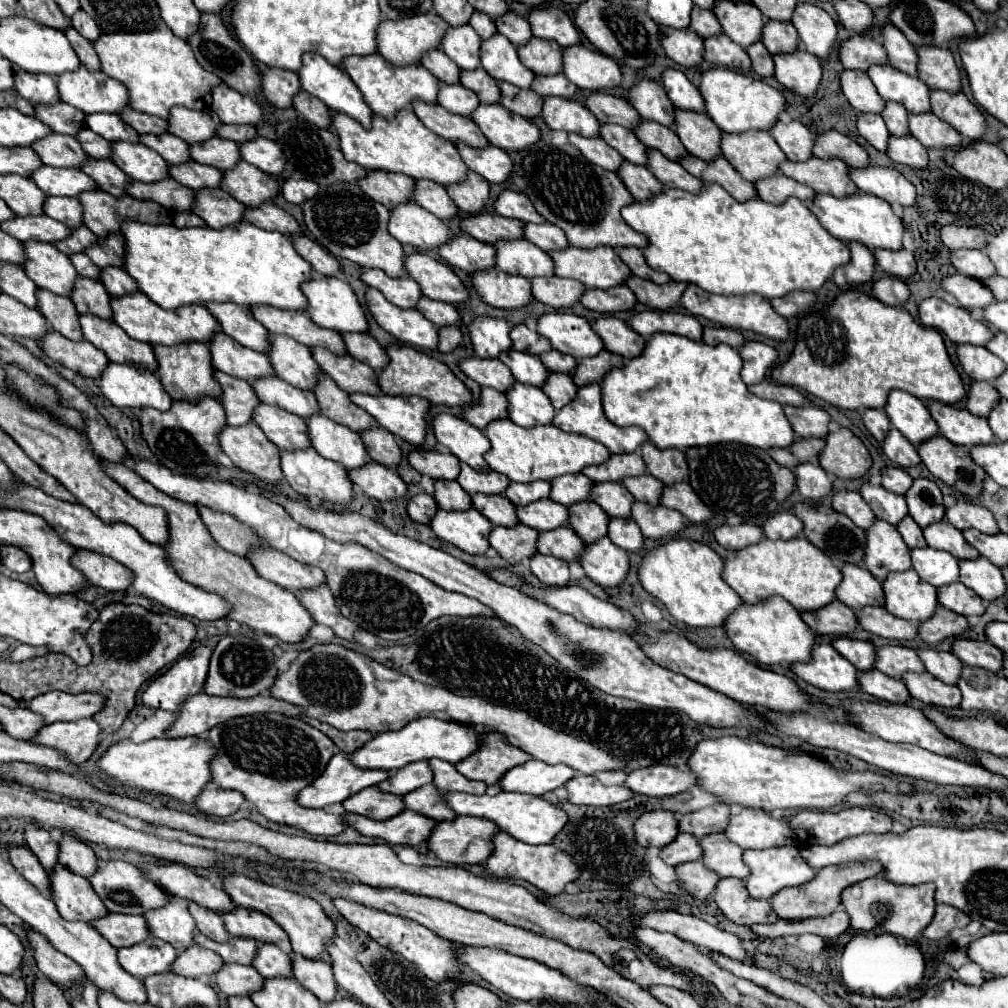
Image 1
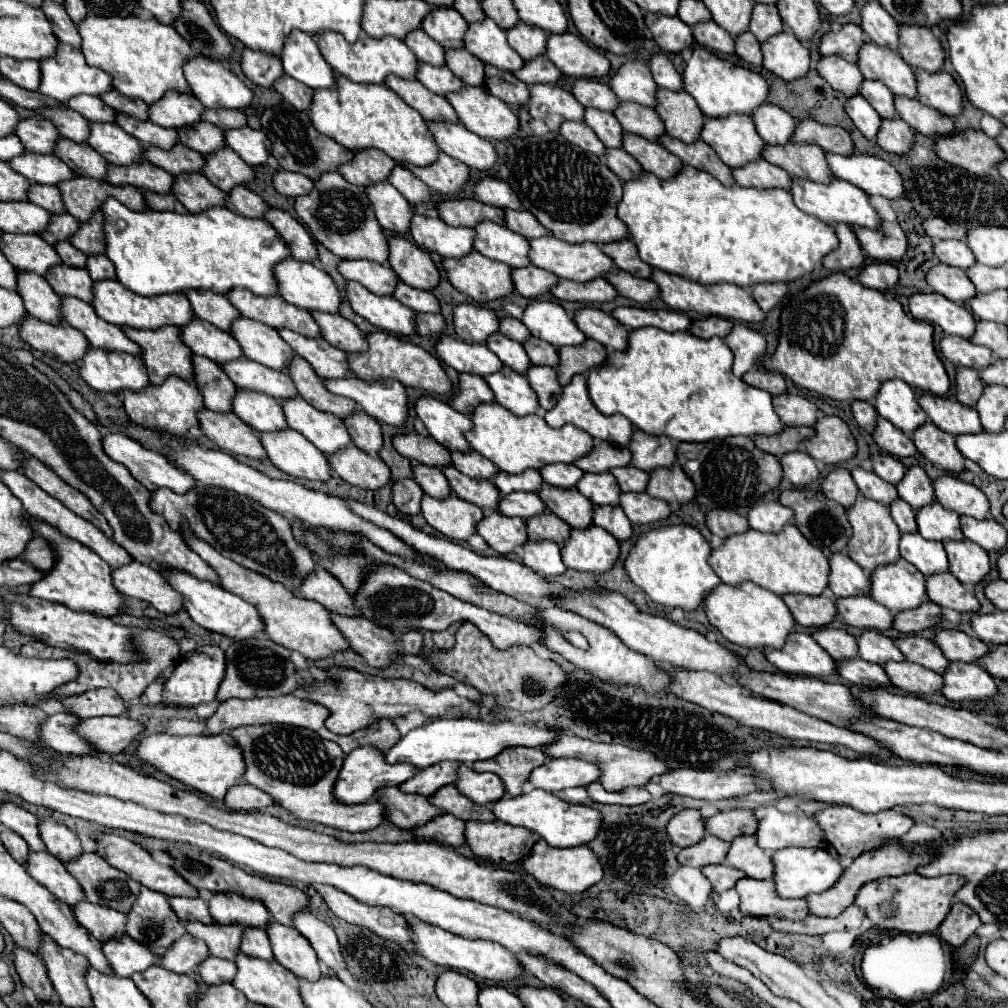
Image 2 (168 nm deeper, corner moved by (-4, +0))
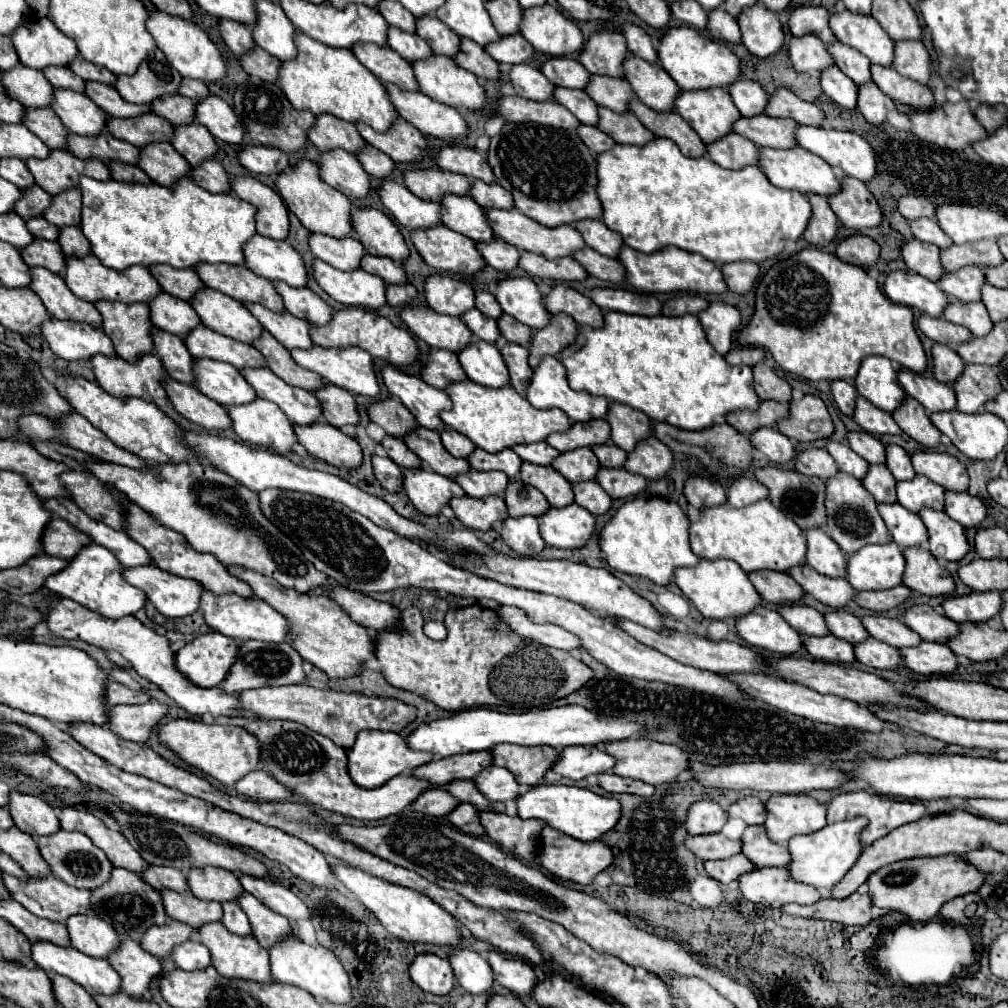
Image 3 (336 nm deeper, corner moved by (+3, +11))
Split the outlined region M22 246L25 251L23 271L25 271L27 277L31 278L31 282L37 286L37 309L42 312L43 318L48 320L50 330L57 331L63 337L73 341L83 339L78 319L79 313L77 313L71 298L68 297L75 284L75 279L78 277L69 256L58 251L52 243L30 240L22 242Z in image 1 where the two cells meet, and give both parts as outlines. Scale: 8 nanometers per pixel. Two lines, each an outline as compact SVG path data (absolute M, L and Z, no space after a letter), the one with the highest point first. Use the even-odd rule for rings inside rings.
M22 242L25 251L23 271L37 288L69 296L78 277L69 256L58 251L52 243Z
M37 288L38 311L48 320L50 330L61 333L73 341L83 339L79 324L79 313L68 296L57 295L52 291Z

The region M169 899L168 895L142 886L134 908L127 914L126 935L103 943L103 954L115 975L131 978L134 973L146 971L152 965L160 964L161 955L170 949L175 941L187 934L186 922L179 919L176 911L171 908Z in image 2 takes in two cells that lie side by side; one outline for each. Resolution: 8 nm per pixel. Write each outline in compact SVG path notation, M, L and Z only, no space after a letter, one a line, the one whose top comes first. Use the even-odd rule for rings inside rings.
M142 886L134 908L127 914L126 935L160 955L187 934L186 922L179 919L169 899Z
M128 935L118 936L103 943L103 954L114 974L125 978L131 978L134 973L146 971L161 962L160 954Z

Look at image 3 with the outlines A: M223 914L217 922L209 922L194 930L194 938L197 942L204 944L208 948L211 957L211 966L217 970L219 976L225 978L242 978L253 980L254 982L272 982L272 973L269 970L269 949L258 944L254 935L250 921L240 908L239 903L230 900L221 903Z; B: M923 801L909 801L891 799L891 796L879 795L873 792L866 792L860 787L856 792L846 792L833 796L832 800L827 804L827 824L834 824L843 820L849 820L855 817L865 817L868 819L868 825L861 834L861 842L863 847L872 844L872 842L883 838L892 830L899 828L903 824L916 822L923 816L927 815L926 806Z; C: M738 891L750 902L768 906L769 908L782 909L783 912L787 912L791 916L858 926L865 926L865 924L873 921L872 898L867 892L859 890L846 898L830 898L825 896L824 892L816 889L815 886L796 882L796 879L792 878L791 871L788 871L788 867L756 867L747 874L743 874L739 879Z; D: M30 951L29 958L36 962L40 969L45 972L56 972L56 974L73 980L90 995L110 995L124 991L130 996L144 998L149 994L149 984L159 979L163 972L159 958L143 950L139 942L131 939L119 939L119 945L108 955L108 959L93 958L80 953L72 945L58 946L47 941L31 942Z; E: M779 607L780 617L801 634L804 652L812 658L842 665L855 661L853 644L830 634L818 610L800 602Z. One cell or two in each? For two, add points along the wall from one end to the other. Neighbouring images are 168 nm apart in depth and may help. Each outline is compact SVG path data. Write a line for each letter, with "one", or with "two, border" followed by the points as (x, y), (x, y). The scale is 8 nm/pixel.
A: two, border (219, 921), (234, 933), (251, 935)
B: one
C: two, border (824, 896), (813, 903), (801, 904), (790, 902), (782, 908)
D: two, border (108, 959), (107, 962), (119, 976), (121, 990)
E: two, border (828, 632), (826, 635), (801, 635)

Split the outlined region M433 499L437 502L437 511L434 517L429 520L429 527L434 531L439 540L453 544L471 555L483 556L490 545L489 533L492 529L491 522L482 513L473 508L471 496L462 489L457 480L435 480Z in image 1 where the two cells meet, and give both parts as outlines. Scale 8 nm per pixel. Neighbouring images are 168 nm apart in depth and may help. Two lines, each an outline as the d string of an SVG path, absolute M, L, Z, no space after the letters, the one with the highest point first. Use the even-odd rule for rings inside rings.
M435 480L433 499L437 502L438 508L448 511L466 511L473 508L471 496L462 489L457 480Z
M437 508L428 525L439 540L471 555L483 556L490 548L488 536L492 529L491 522L475 508L466 511Z

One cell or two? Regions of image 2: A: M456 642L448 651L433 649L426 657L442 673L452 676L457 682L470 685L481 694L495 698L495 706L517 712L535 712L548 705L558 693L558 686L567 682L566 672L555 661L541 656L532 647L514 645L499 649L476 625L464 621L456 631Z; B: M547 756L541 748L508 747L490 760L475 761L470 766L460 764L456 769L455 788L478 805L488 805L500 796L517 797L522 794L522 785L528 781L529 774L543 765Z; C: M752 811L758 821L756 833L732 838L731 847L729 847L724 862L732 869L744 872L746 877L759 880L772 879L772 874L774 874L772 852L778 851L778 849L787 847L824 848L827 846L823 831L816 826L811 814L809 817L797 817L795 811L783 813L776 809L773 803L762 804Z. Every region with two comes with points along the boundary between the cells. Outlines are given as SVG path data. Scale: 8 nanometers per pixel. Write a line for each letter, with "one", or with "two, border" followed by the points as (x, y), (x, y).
A: one
B: two, border (469, 767), (475, 771), (493, 772), (500, 779), (506, 795)
C: two, border (754, 835), (755, 843), (771, 854)

